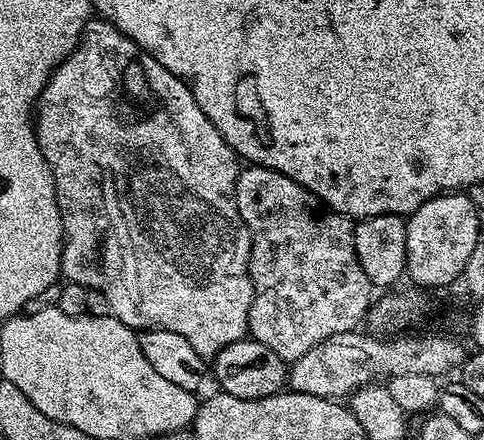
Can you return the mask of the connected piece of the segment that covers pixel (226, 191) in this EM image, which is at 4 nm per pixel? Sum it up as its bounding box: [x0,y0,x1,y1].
[35,16,253,360]

